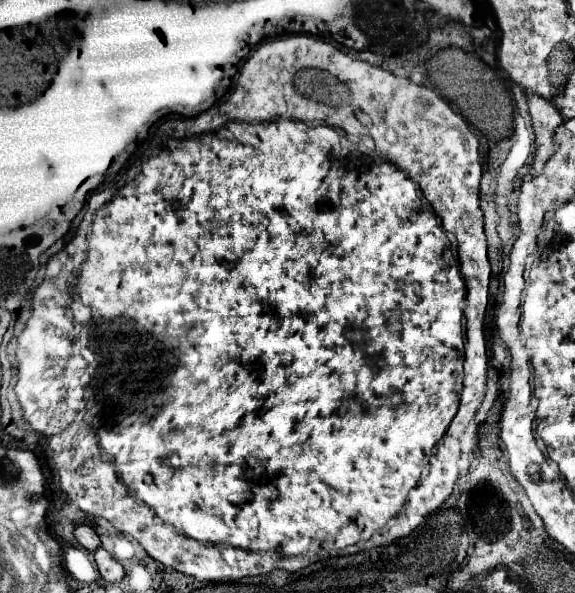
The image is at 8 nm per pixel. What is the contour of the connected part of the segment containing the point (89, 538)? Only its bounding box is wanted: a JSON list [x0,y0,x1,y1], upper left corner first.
[75,524,101,552]

